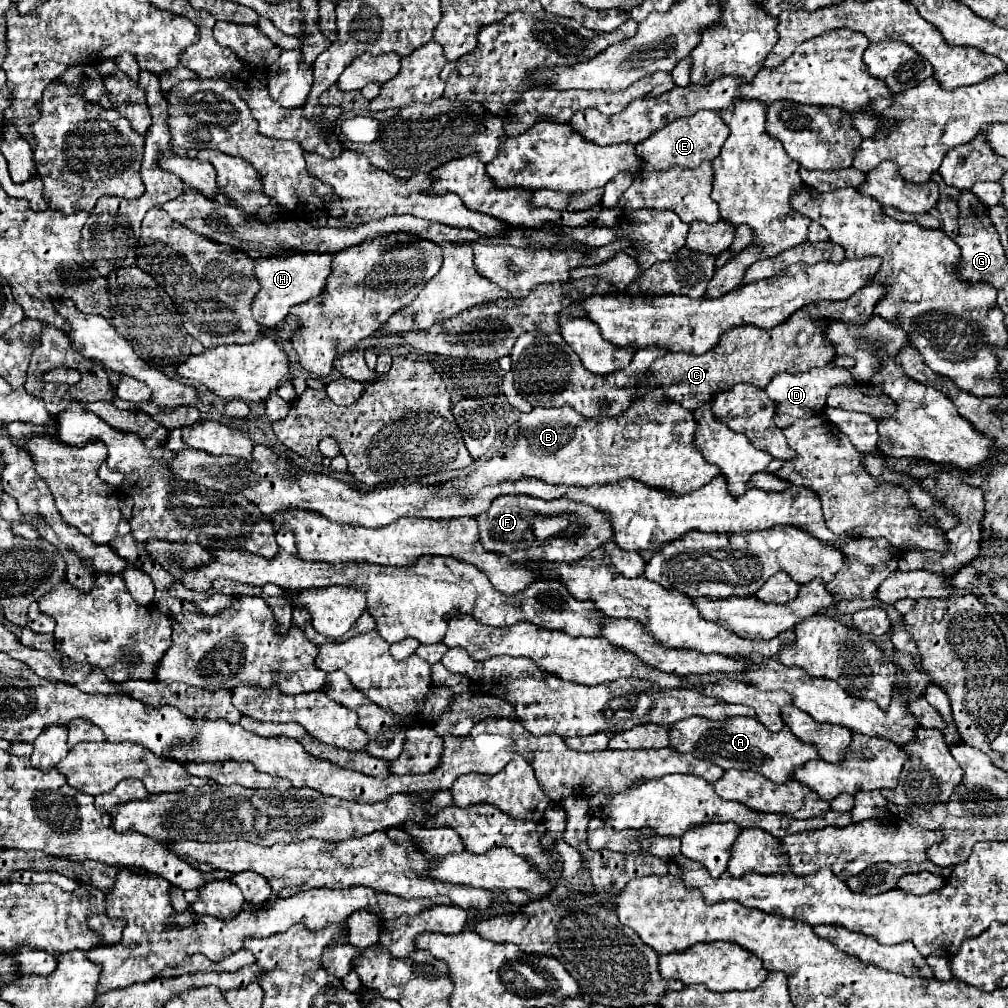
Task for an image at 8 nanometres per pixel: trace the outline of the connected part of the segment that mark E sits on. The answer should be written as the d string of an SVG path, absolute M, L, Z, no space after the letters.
M698 111L692 117L684 117L678 121L672 121L666 125L666 129L660 129L654 133L654 137L648 137L636 147L636 153L640 161L644 163L646 171L668 171L672 167L698 167L702 161L712 161L718 157L724 141L728 139L728 125L722 121L720 113L710 111Z

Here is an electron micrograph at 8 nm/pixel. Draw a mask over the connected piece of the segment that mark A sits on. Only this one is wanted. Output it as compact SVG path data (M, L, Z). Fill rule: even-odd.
M688 717L670 729L670 747L682 753L702 757L722 769L750 769L770 777L770 781L788 781L792 771L804 763L818 759L818 751L810 743L798 741L788 729L770 733L752 717L730 717L726 721L706 721L704 717Z

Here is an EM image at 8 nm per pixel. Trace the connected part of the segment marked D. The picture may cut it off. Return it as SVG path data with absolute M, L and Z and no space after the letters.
M826 365L820 369L808 369L804 373L778 373L766 387L768 397L776 403L776 413L774 413L776 427L786 429L796 419L812 417L818 411L822 411L826 407L826 397L830 393L830 389L834 389L838 385L854 385L854 377L844 367Z

